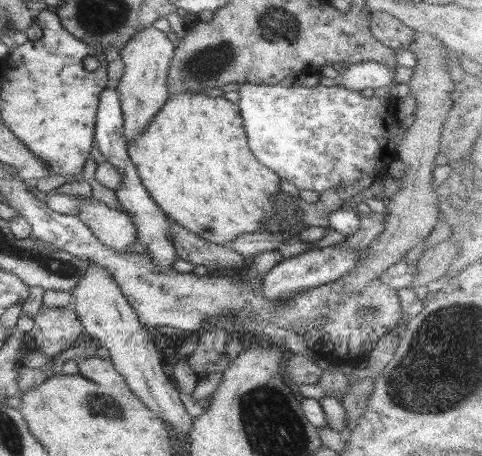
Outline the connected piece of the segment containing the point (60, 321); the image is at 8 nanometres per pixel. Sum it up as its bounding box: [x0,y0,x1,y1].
[28,306,84,356]

